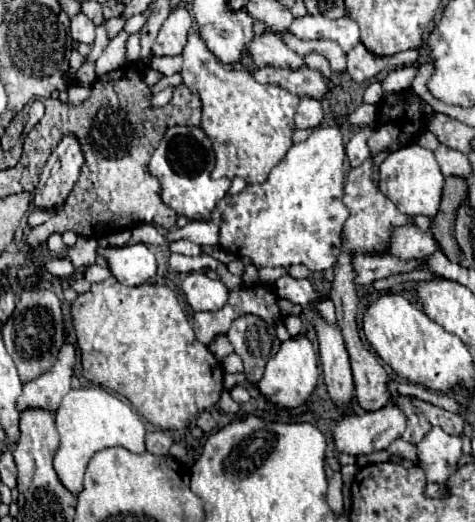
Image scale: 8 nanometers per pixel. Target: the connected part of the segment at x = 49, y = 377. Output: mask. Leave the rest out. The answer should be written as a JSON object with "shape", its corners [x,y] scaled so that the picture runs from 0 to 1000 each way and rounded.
{"shape":[[[137,655],[107,701],[82,724],[48,736],[48,755],[36,766],[36,782],[91,782],[116,789],[128,762],[149,747],[149,724],[158,705],[158,663]]]}

